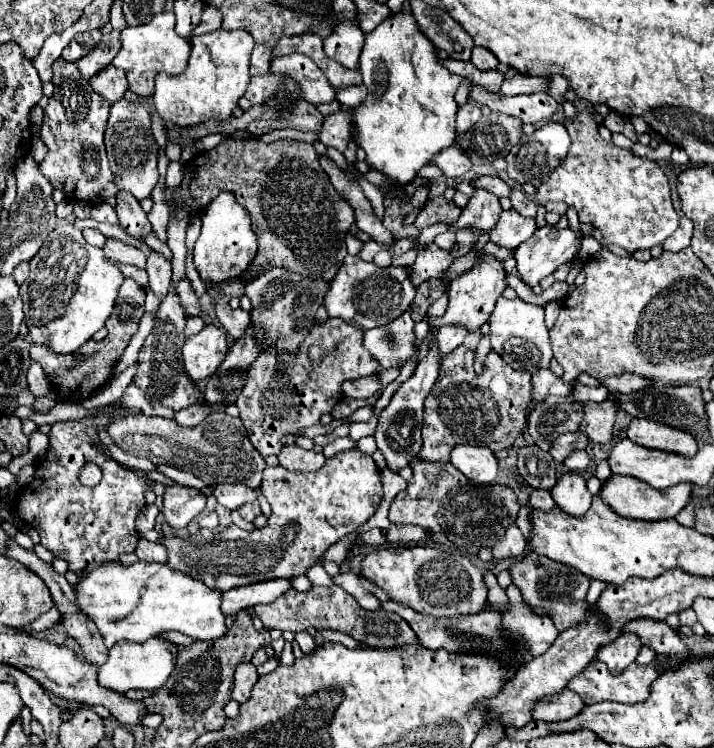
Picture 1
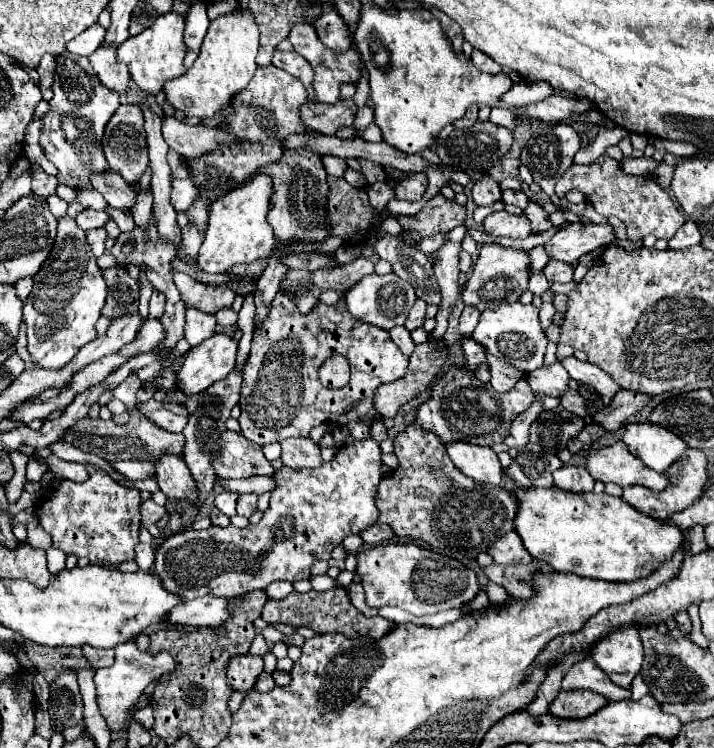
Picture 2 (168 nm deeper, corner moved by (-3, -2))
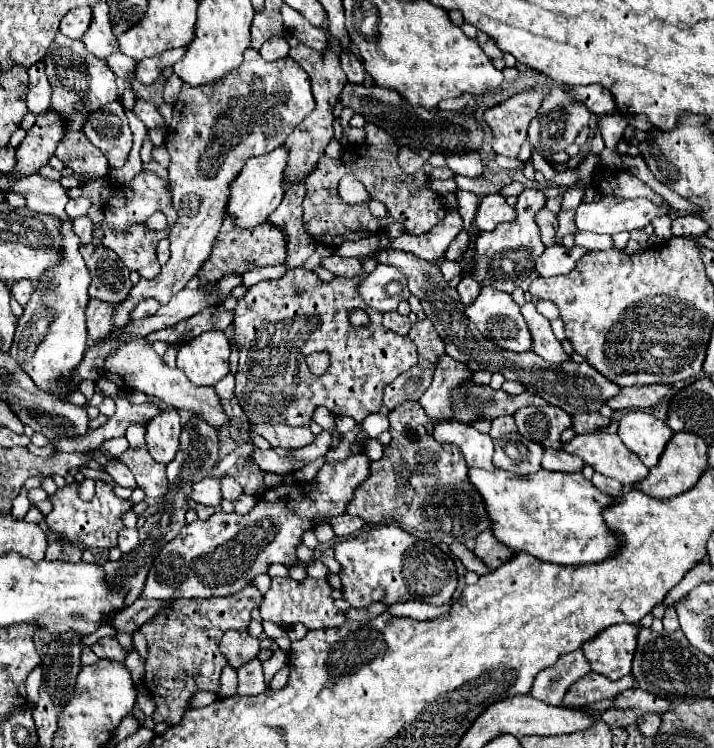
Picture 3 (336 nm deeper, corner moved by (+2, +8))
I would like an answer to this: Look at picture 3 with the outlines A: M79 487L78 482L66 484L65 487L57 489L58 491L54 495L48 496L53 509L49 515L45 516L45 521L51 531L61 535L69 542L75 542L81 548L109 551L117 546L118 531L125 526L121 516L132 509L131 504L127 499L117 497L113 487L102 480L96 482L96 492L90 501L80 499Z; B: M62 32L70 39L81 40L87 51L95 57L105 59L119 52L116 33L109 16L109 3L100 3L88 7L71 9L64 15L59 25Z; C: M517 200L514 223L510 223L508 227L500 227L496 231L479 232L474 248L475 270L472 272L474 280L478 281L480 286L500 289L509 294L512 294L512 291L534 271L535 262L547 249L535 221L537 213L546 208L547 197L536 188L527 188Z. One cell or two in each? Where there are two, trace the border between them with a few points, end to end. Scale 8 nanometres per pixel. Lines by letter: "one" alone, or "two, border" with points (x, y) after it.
A: one
B: two, border (91, 8), (90, 22), (81, 40)
C: one

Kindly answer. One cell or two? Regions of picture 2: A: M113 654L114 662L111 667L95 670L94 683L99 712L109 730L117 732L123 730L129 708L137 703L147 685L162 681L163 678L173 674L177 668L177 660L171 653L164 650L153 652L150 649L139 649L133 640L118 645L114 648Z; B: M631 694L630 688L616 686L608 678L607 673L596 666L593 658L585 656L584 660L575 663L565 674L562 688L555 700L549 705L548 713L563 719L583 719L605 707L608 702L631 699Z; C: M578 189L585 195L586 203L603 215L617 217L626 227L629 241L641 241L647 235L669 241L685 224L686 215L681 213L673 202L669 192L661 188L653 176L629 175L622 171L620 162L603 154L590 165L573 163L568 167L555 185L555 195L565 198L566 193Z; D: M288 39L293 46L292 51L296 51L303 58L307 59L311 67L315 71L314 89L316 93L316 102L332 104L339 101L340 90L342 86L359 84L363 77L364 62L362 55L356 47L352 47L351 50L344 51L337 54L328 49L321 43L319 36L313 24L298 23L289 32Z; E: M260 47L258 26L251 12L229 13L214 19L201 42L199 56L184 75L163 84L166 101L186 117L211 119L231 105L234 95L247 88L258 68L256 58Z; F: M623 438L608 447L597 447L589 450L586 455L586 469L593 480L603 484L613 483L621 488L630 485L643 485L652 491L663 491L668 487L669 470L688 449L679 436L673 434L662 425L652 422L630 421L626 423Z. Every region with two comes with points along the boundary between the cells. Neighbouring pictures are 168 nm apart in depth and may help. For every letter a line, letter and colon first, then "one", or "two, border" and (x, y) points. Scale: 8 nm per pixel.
A: one
B: two, border (562, 687), (564, 690), (586, 689), (597, 692), (608, 701)
C: one
D: one
E: one
F: two, border (622, 439), (626, 446), (652, 469), (668, 473)

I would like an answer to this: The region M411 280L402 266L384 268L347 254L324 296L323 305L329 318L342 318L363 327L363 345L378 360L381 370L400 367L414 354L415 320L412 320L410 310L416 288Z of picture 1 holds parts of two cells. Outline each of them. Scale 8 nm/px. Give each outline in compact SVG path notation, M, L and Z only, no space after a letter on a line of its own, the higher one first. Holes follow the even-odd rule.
M347 254L338 274L329 282L329 291L324 296L323 305L329 318L342 318L347 323L363 327L364 330L384 326L411 310L416 296L416 288L411 280L402 266L384 268L376 263L363 261L356 255Z
M408 310L408 312L404 312L403 316L398 317L395 321L384 326L365 330L363 345L378 360L381 370L396 368L396 366L400 367L412 357L412 354L414 354L414 325L415 320L412 320L410 310Z

